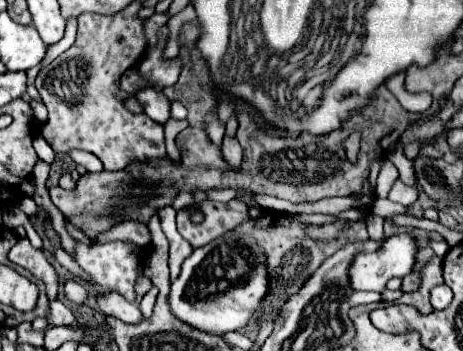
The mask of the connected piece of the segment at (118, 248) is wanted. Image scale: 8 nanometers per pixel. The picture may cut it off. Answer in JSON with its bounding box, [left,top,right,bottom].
[76,243,142,303]

